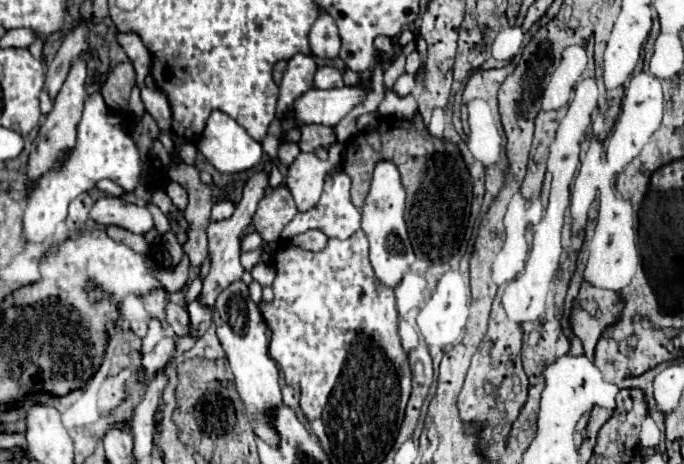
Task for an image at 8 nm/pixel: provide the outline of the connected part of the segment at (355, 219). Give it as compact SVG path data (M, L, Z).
M340 170L338 174L334 174L334 176L328 176L326 178L326 184L324 184L324 194L322 194L322 198L320 198L320 204L316 206L316 208L312 208L312 212L304 212L304 214L296 214L286 226L284 226L284 230L282 230L282 240L290 240L290 238L294 238L296 234L302 234L302 232L306 232L306 230L310 230L310 228L318 228L318 230L322 230L326 236L330 236L330 238L340 238L340 240L344 240L344 238L348 238L348 236L352 236L358 228L360 228L360 220L362 220L362 214L360 214L360 210L352 204L352 200L350 200L350 178Z

